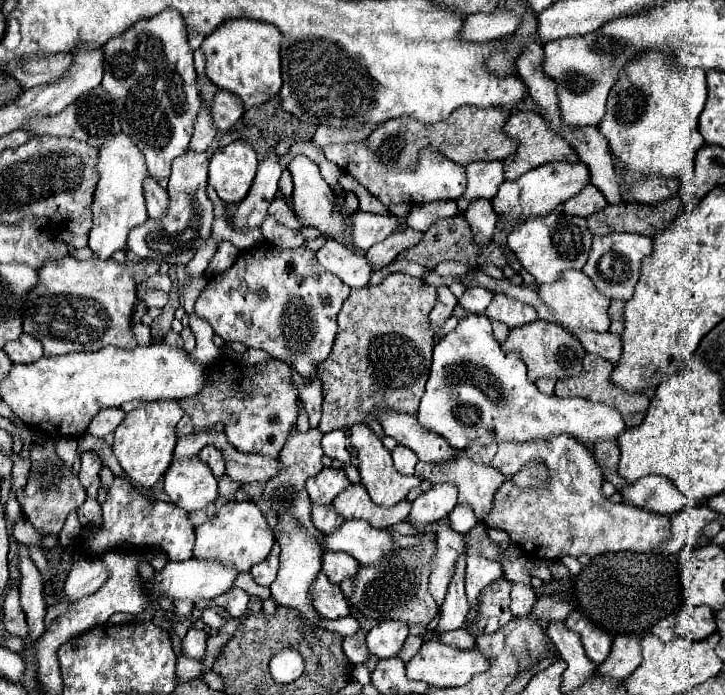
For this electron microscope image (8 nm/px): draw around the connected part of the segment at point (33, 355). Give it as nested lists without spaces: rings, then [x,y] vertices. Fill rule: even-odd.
[[[20,334],[16,340],[8,342],[4,346],[4,352],[10,356],[10,360],[14,364],[30,364],[38,358],[42,358],[44,350],[42,350],[42,344],[32,338],[30,334]]]

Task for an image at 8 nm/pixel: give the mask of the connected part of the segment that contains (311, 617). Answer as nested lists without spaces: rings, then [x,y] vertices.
[[[282,518],[278,520],[278,544],[282,546],[280,552],[280,568],[278,568],[278,576],[276,580],[270,584],[272,590],[272,598],[280,604],[280,606],[290,606],[296,608],[298,614],[302,618],[306,618],[310,624],[318,624],[318,612],[312,610],[310,604],[310,584],[314,582],[316,574],[320,572],[320,558],[322,558],[322,550],[318,550],[318,546],[314,546],[314,538],[310,538],[310,534],[306,534],[306,530],[302,530],[294,518]]]

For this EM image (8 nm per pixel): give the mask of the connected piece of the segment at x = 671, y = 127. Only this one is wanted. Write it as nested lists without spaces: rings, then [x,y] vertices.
[[[642,54],[634,58],[620,72],[618,82],[610,90],[606,104],[606,114],[598,124],[598,130],[608,138],[610,152],[620,158],[624,168],[638,176],[658,176],[658,178],[690,178],[694,174],[694,158],[702,148],[704,138],[698,132],[698,118],[706,102],[706,72],[698,68],[680,70],[674,68],[670,58],[664,54]]]

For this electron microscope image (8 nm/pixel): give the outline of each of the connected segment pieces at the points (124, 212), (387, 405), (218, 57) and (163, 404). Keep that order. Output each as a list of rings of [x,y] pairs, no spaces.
[[[120,132],[100,148],[98,174],[100,174],[100,180],[98,180],[98,188],[92,204],[94,226],[90,230],[90,248],[98,258],[106,260],[114,252],[126,246],[130,228],[146,222],[148,218],[146,204],[144,204],[144,190],[142,190],[142,182],[146,178],[146,164],[140,150],[130,140],[130,136]]]
[[[402,272],[386,276],[380,284],[350,290],[340,314],[338,314],[338,336],[330,356],[318,366],[318,376],[324,388],[324,404],[320,430],[332,432],[338,428],[350,428],[354,424],[374,422],[380,412],[394,410],[404,414],[416,414],[424,384],[432,364],[434,336],[430,334],[430,310],[436,304],[436,288],[428,286],[422,278],[412,278]]]
[[[226,20],[212,34],[208,34],[200,46],[206,58],[206,76],[218,88],[238,94],[246,108],[262,104],[274,98],[282,88],[280,76],[282,42],[284,42],[282,32],[272,24],[258,20]]]
[[[156,400],[126,414],[124,422],[114,432],[112,452],[128,478],[142,488],[154,486],[168,470],[176,446],[176,424],[182,418],[182,408],[176,400]]]

